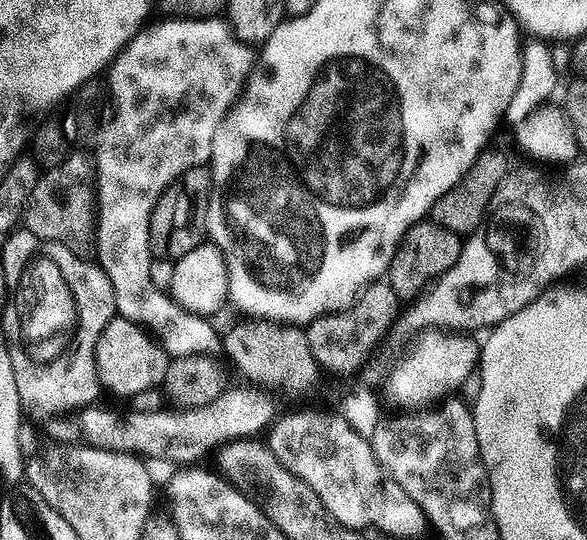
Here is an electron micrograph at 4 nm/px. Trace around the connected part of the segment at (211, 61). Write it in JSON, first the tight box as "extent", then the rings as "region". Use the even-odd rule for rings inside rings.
{"extent":[95,16,255,358],"region":[[[170,16],[169,21],[157,21],[146,24],[144,29],[140,29],[130,41],[121,48],[121,52],[114,57],[109,64],[107,78],[109,77],[109,89],[107,85],[107,97],[113,100],[113,114],[109,117],[109,122],[102,124],[95,134],[95,146],[97,145],[97,157],[95,156],[95,249],[97,245],[96,264],[111,279],[111,287],[115,295],[117,313],[126,317],[129,321],[134,321],[142,329],[148,331],[159,342],[162,349],[169,354],[170,358],[186,357],[196,353],[216,354],[219,349],[219,333],[213,330],[213,321],[207,317],[200,317],[198,313],[187,311],[184,307],[173,300],[168,292],[162,291],[151,283],[151,261],[154,260],[153,249],[149,245],[149,228],[153,212],[157,210],[157,200],[165,194],[166,189],[173,184],[177,178],[182,177],[191,167],[200,165],[208,166],[213,159],[213,145],[217,132],[229,110],[233,108],[238,97],[245,92],[245,84],[253,74],[255,64],[254,46],[248,45],[246,41],[240,41],[233,33],[233,27],[228,20],[220,16],[215,17],[178,17]]]}

